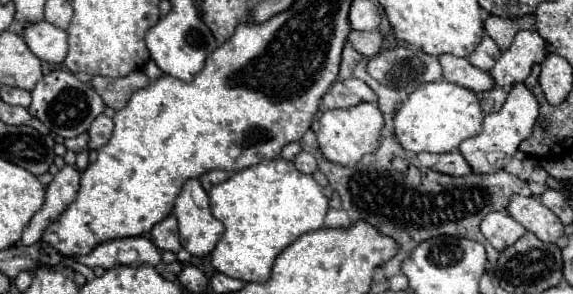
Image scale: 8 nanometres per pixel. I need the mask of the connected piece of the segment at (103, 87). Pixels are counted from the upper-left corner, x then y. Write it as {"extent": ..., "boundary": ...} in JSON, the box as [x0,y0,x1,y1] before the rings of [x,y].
{"extent":[91,71,149,111],"boundary":[[[133,71],[127,77],[119,77],[119,79],[111,79],[111,77],[99,77],[95,75],[91,79],[93,89],[101,95],[101,99],[105,101],[107,107],[119,111],[125,107],[125,103],[129,101],[129,97],[139,91],[145,89],[149,85],[149,79],[143,71]]]}

